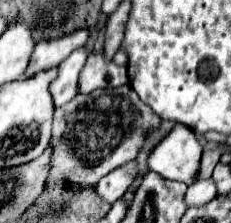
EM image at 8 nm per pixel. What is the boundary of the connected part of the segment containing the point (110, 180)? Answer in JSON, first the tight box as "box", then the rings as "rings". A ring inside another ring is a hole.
{"box":[97,161,139,203],"rings":[[[129,161],[117,169],[113,169],[109,175],[105,175],[99,183],[97,183],[97,195],[101,199],[105,199],[107,203],[115,203],[117,199],[121,199],[127,189],[133,185],[135,177],[139,175],[139,165],[137,161]]]}

